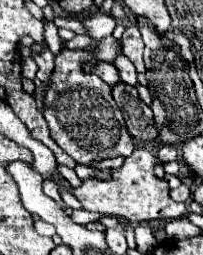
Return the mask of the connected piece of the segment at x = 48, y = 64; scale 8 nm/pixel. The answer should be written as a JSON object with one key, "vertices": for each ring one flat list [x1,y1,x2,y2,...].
{"vertices":[[44,49,42,53,38,53,34,57,36,65,38,65,38,73,36,77,42,81,42,83,48,83,50,81,50,75,52,75,52,69,54,69,54,55,50,53,50,49]]}

